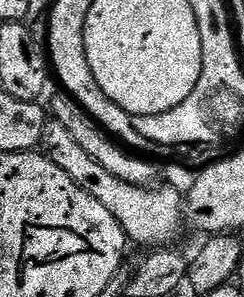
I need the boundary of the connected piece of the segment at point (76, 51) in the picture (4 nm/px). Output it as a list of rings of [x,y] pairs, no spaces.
[[[80,27],[80,31],[46,31],[46,52],[49,56],[53,74],[61,83],[59,85],[65,92],[71,94],[74,99],[86,108],[87,113],[95,119],[99,125],[103,126],[108,133],[120,140],[131,150],[147,153],[153,150],[152,144],[137,131],[135,118],[131,117],[122,107],[114,103],[112,99],[99,87],[98,81],[90,69],[89,60],[86,57],[85,47],[85,27]]]

